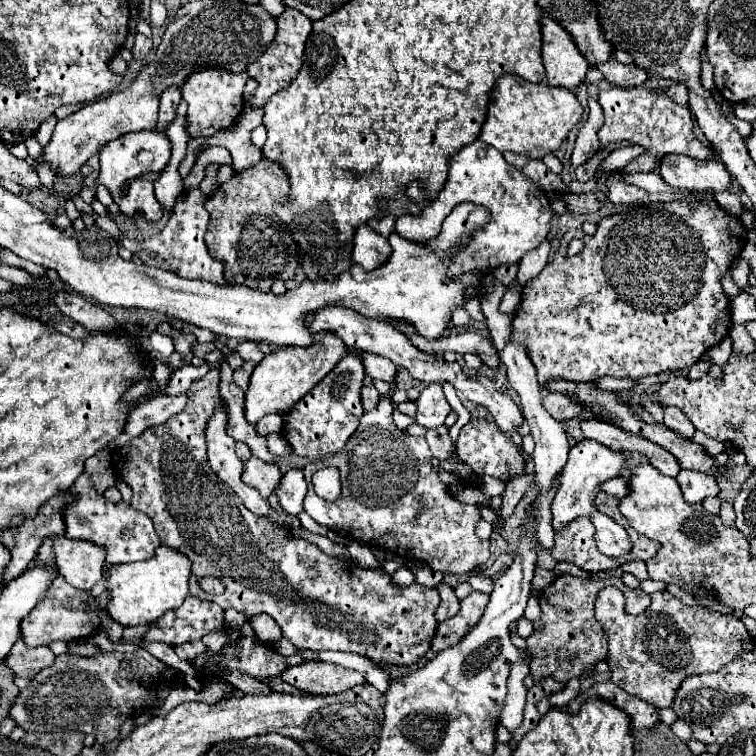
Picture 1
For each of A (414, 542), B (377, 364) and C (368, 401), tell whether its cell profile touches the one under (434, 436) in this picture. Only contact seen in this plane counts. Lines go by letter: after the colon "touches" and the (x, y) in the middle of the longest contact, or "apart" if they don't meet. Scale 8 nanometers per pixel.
A: touches (428, 446)
B: apart
C: apart

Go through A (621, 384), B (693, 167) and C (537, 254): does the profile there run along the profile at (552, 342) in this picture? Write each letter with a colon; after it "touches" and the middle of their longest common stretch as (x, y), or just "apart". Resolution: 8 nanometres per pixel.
A: touches (613, 377)
B: touches (706, 192)
C: touches (535, 276)

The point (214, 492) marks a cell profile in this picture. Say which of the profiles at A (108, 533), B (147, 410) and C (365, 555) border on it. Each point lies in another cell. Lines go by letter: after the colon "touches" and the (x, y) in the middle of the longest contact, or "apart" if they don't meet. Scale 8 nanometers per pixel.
A: touches (151, 521)
B: touches (165, 420)
C: touches (363, 567)

